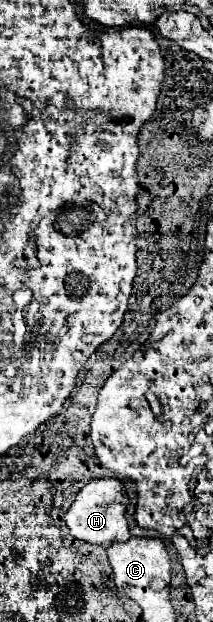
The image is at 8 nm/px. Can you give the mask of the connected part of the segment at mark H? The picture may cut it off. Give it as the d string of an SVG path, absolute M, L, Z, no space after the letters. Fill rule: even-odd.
M94 478L78 492L74 504L64 516L64 522L76 540L84 540L90 544L126 542L130 538L128 522L124 518L126 506L128 506L128 498L118 478Z

